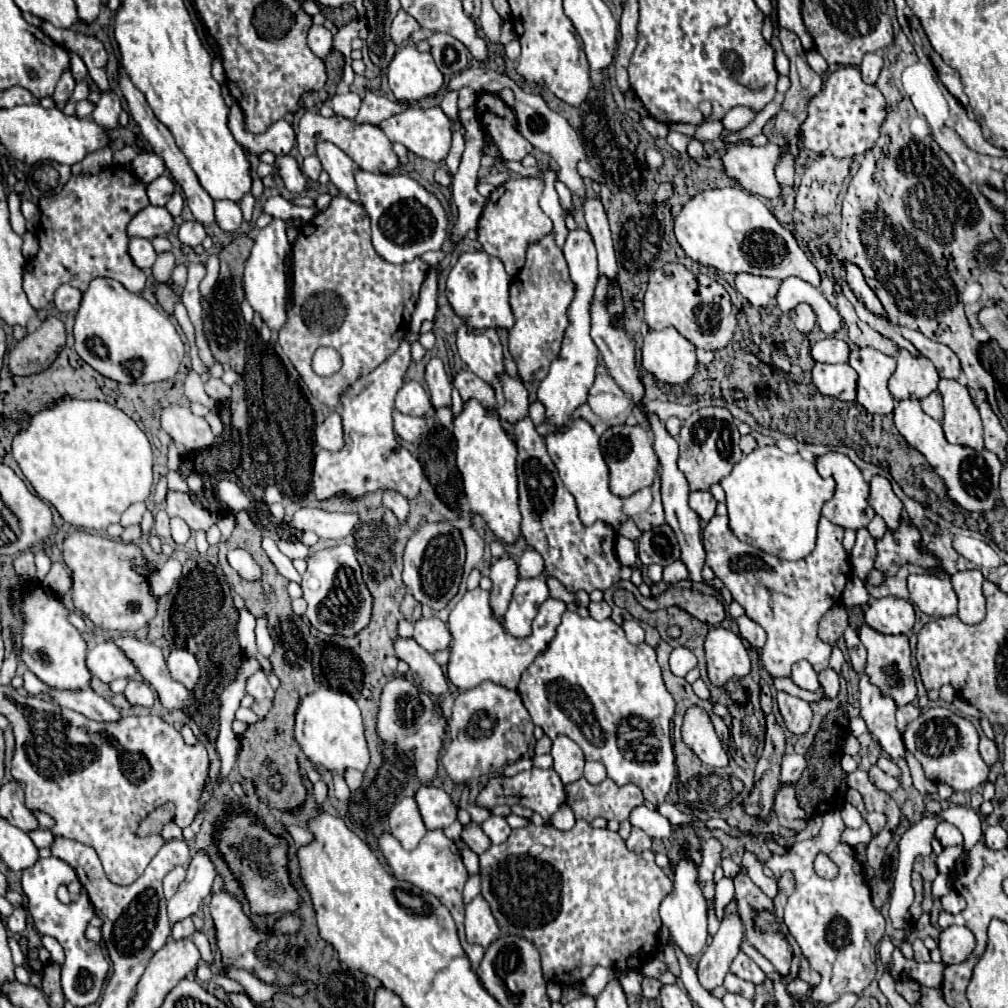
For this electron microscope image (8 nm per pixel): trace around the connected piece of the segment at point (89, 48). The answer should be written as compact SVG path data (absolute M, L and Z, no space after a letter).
M42 23L42 31L52 37L58 43L64 43L68 49L72 49L74 53L78 53L82 57L82 61L88 67L88 73L92 75L94 83L98 85L100 91L108 93L110 85L106 79L106 51L102 47L102 43L90 35L82 35L82 33L74 33L74 31L64 31L64 29L56 29L52 23Z

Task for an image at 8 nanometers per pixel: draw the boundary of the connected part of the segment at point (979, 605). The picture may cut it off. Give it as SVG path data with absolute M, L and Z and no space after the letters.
M966 569L966 571L958 571L950 577L952 587L958 595L958 617L968 623L980 623L986 615L986 601L982 595L982 583L984 577L978 569Z

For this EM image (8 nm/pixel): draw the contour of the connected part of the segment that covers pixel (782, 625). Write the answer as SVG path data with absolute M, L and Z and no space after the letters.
M714 515L702 531L706 563L730 589L734 601L746 609L746 615L768 633L768 641L762 647L762 665L772 677L790 677L792 665L802 659L809 661L818 673L828 667L832 647L820 641L818 621L836 603L836 599L840 599L846 585L844 573L850 573L842 535L844 529L840 525L820 517L814 551L792 563L738 541L728 527L728 517Z

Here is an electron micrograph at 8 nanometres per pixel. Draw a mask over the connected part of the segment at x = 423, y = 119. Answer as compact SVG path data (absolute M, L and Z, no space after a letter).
M416 107L416 109L408 109L400 115L394 115L386 121L380 123L380 129L386 133L386 137L392 143L402 143L408 151L412 151L414 155L440 163L446 159L450 145L452 145L452 131L450 131L450 119L444 115L444 111L440 107Z

